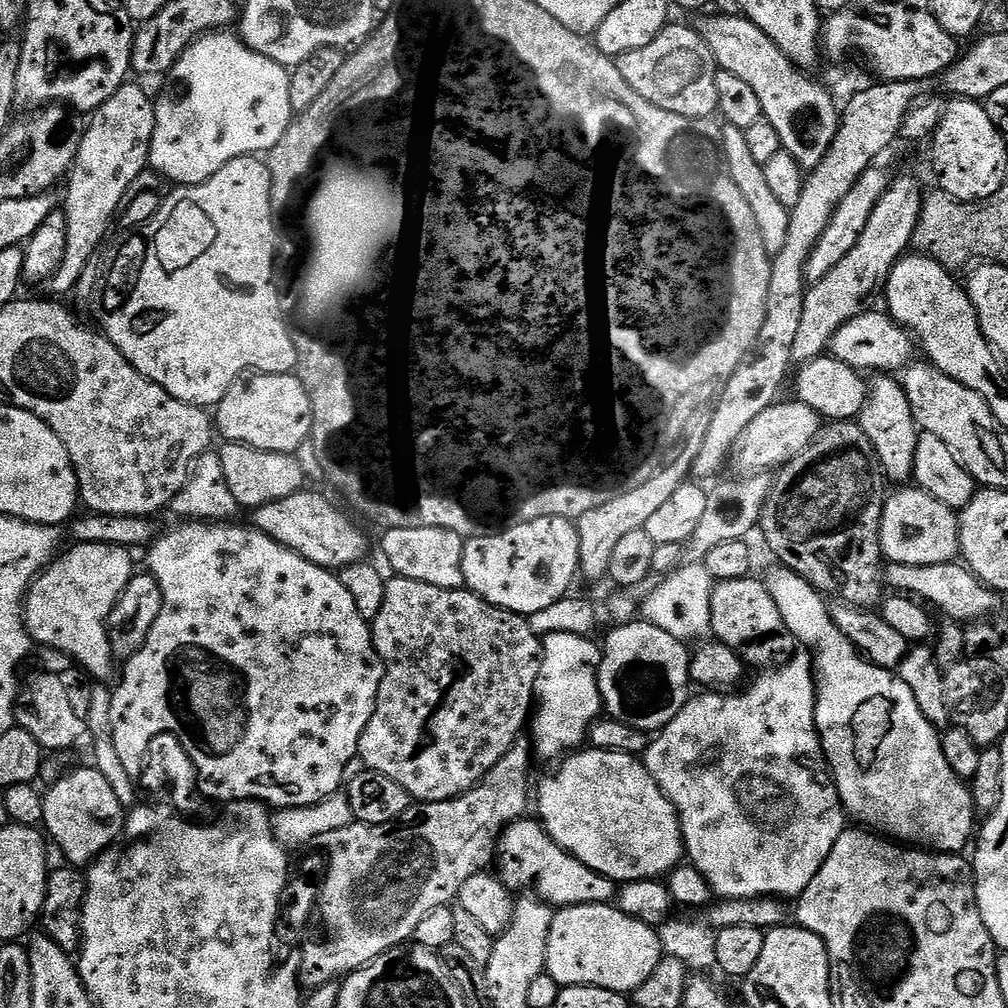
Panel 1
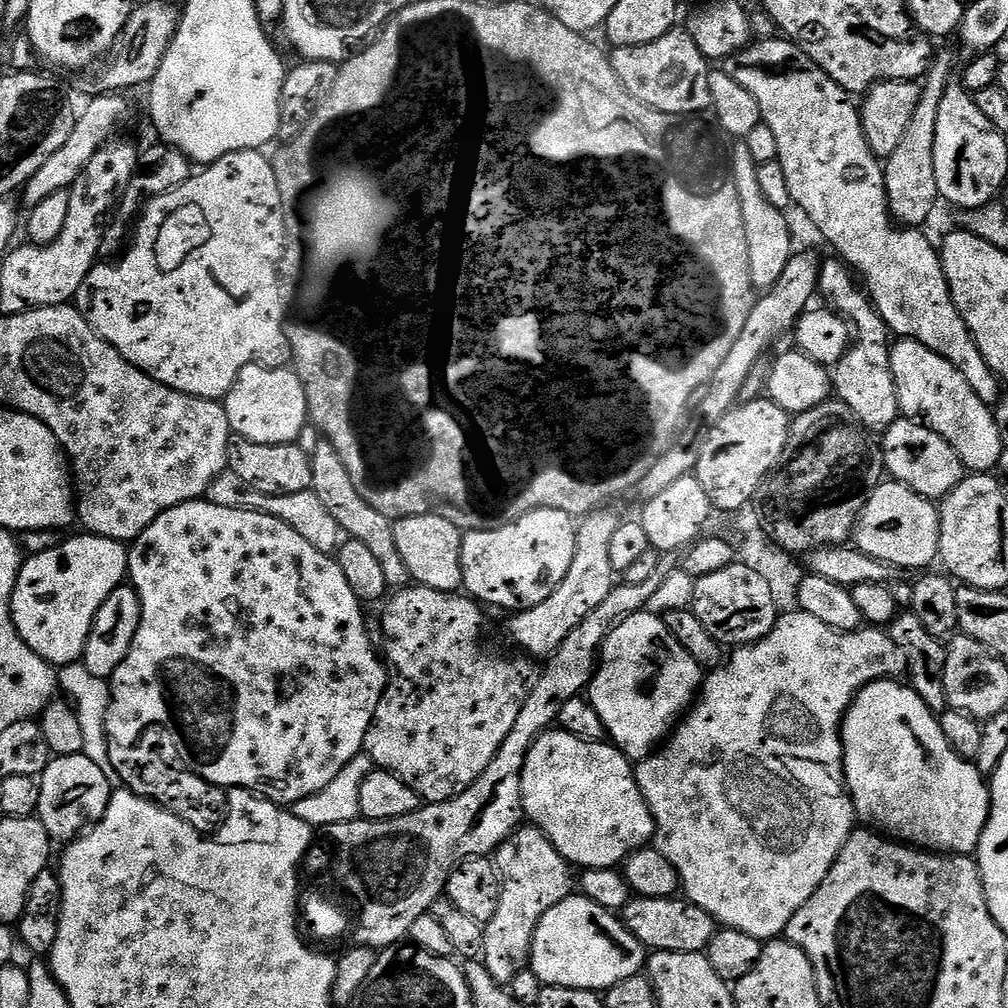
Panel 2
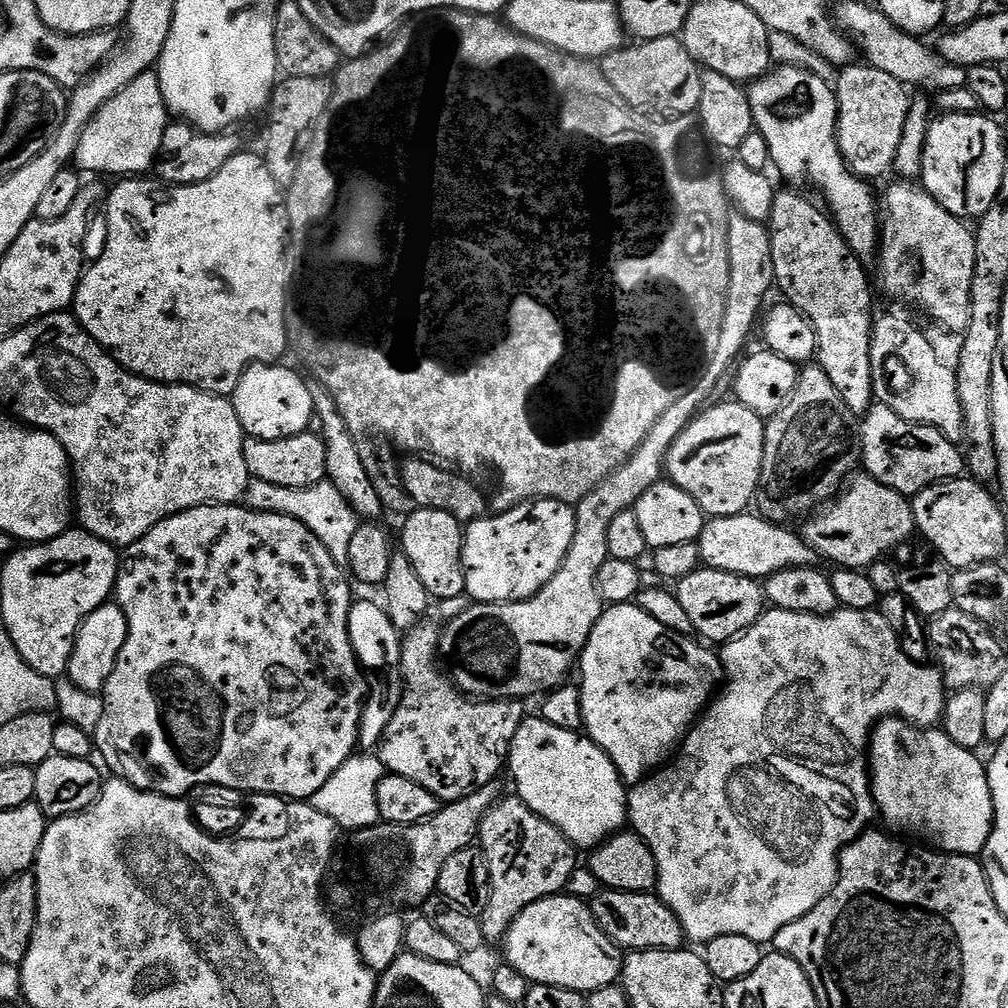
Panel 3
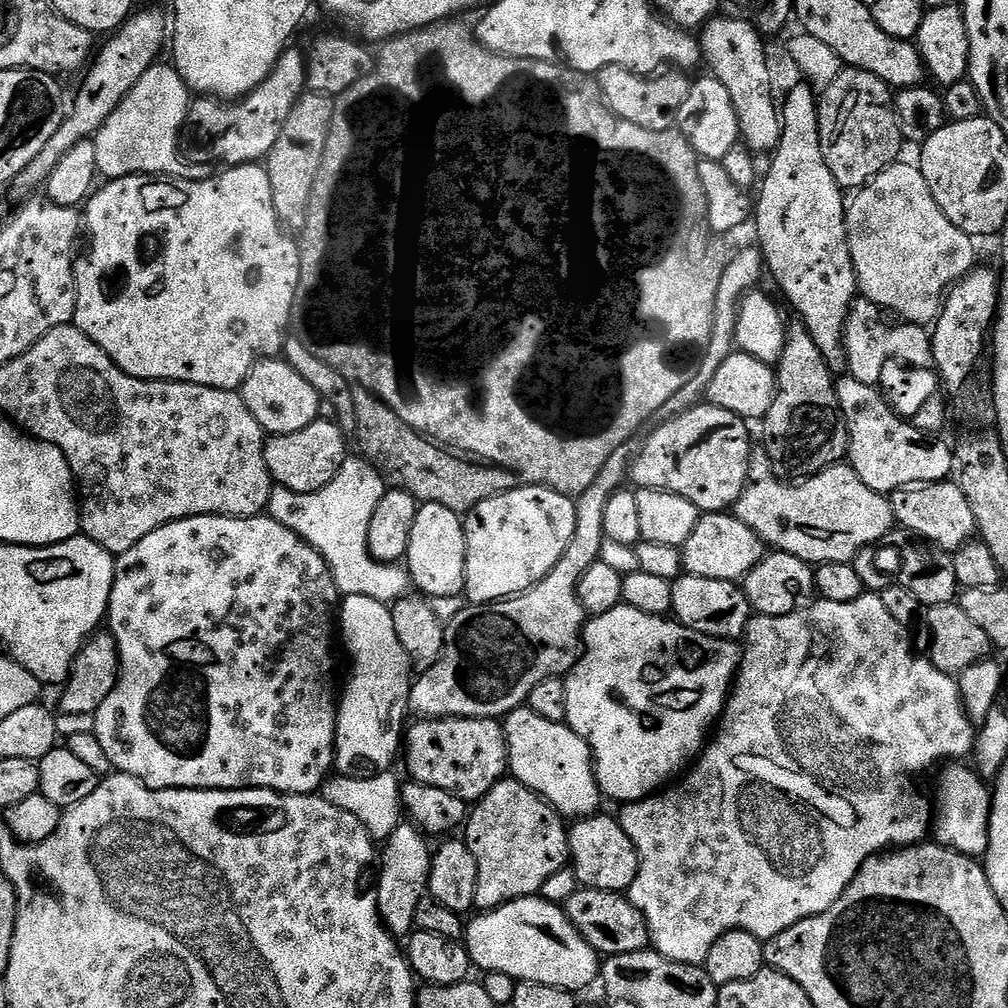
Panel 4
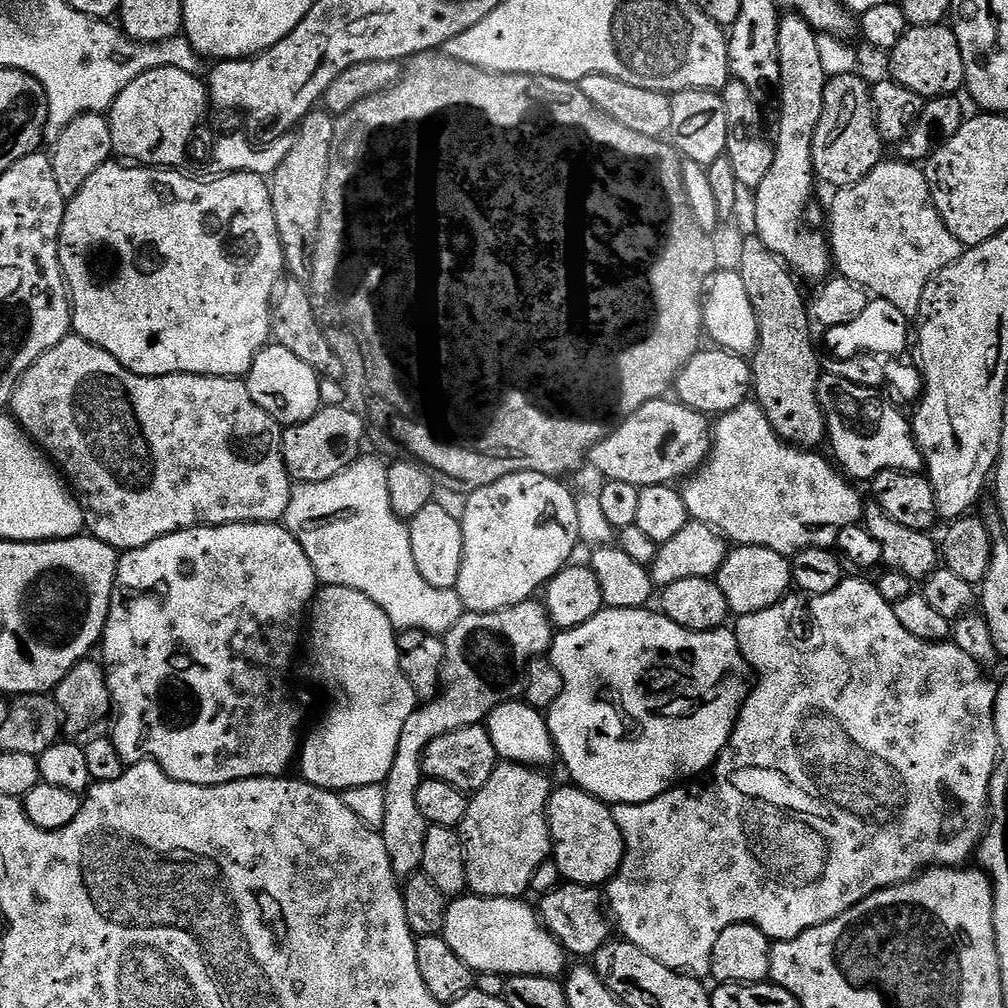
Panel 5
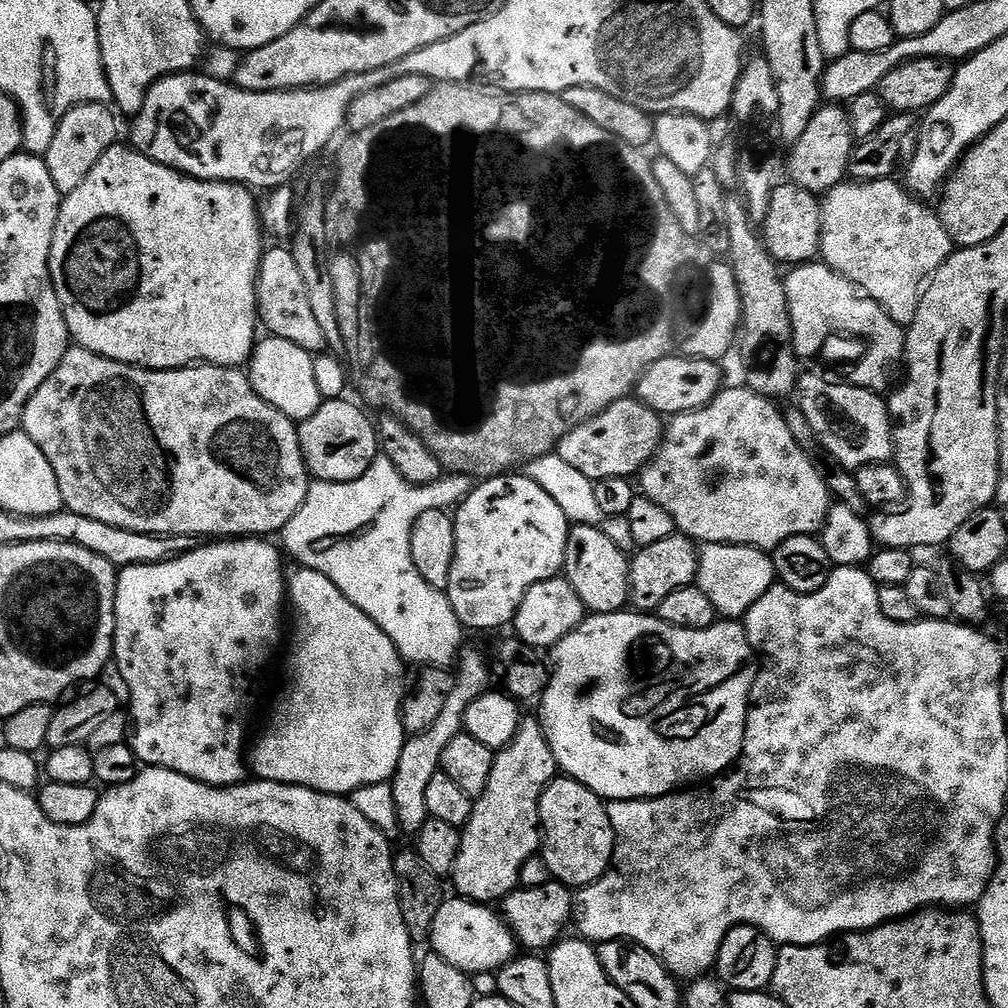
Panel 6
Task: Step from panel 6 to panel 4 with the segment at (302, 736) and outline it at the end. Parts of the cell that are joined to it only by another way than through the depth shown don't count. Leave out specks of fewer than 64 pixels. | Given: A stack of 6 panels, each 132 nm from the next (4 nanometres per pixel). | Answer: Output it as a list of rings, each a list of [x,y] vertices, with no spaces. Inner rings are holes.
[[[344,596],[338,608],[338,636],[344,639],[352,673],[348,676],[348,685],[342,688],[336,709],[334,768],[341,776],[377,776],[379,772],[389,771],[395,760],[397,763],[402,748],[402,728],[396,725],[396,719],[406,712],[408,695],[414,683],[413,665],[398,642],[398,634],[394,634],[392,609],[385,601],[365,596]]]

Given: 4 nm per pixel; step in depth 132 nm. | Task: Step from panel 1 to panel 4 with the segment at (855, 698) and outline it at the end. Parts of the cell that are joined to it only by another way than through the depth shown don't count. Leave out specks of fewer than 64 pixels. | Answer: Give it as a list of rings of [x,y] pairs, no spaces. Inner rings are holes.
[[[960,762],[949,763],[940,776],[940,789],[934,795],[934,840],[943,848],[952,848],[963,856],[980,858],[988,851],[988,819],[992,813],[992,792],[989,785],[987,788],[984,785],[987,783],[971,767],[968,769],[963,768],[964,766]]]

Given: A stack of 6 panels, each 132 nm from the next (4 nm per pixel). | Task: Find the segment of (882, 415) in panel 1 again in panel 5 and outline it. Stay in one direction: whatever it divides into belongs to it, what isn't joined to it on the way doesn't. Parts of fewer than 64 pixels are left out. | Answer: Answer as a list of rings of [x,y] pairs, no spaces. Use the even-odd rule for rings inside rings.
[[[781,15],[778,26],[778,62],[780,63],[780,133],[774,136],[774,162],[770,174],[754,189],[756,196],[755,235],[785,261],[797,277],[820,282],[834,268],[829,241],[820,232],[808,228],[804,211],[812,200],[816,171],[812,165],[812,147],[818,122],[822,118],[824,91],[830,77],[822,70],[818,34],[801,16]]]

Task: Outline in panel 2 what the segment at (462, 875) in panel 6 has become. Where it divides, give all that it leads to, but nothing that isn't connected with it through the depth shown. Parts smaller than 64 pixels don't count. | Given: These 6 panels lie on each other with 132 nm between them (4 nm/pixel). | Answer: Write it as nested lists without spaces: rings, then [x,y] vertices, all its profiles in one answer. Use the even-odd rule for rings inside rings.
[[[521,826],[507,836],[494,853],[494,863],[500,874],[500,898],[494,918],[484,925],[482,959],[486,970],[490,970],[490,978],[508,986],[521,965],[532,955],[534,930],[538,930],[542,914],[573,895],[574,868],[562,858],[562,854],[558,854],[544,831],[535,826]]]

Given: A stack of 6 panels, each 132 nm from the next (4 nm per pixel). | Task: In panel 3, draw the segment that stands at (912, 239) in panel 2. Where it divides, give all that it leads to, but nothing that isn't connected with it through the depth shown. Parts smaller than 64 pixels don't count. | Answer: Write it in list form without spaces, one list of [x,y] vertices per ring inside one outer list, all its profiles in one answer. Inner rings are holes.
[[[780,66],[753,80],[746,91],[755,131],[760,132],[762,138],[766,138],[766,146],[770,146],[772,168],[792,183],[789,185],[813,184],[852,251],[861,258],[867,258],[871,252],[873,255],[878,248],[878,222],[874,220],[878,196],[872,193],[873,185],[853,175],[842,158],[836,141],[838,102],[833,85],[808,68]]]

